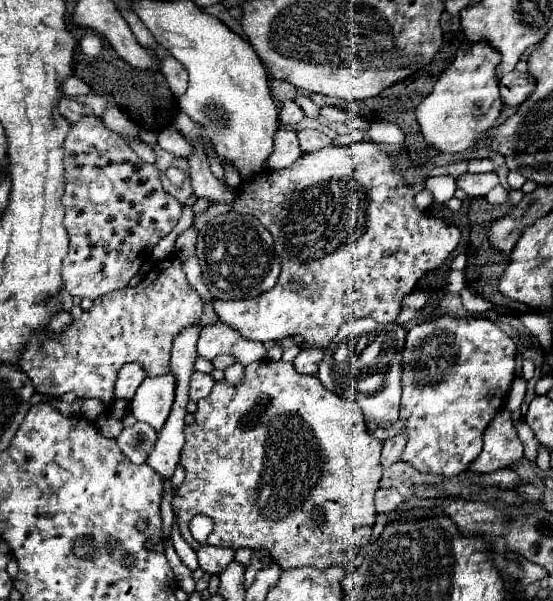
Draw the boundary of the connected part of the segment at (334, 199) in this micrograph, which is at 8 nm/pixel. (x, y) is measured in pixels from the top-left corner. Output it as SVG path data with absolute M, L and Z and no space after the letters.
M363 140L303 154L289 168L265 170L255 176L255 182L239 186L239 196L231 206L209 206L201 216L193 218L193 224L199 230L213 216L227 210L255 216L271 232L283 264L279 282L269 292L249 300L213 300L215 314L255 342L277 342L287 336L301 336L311 348L325 350L345 322L357 318L373 318L381 324L395 322L403 296L425 274L439 270L461 242L459 226L445 224L441 218L417 208L415 190L399 176L393 158L379 144Z

